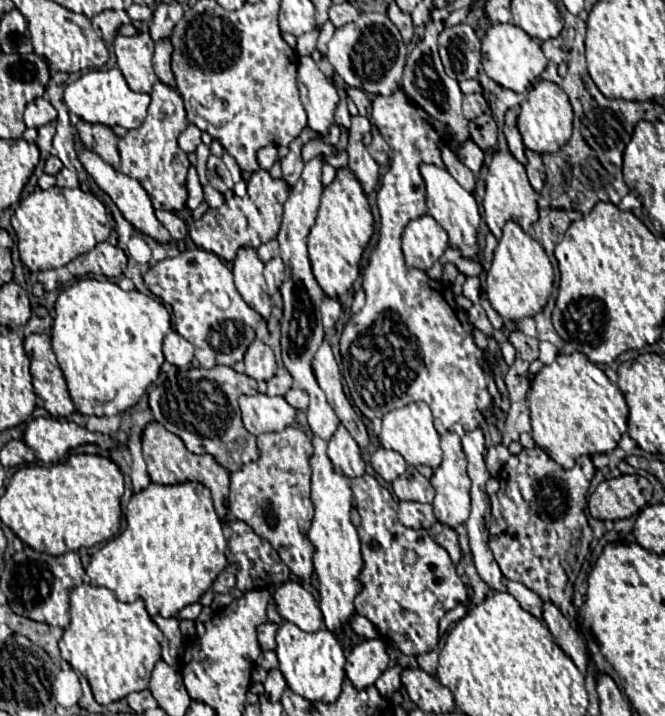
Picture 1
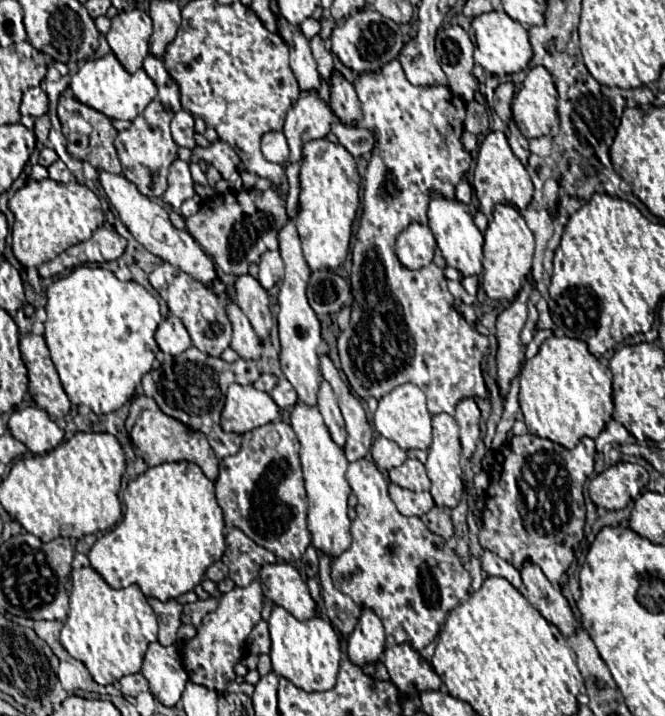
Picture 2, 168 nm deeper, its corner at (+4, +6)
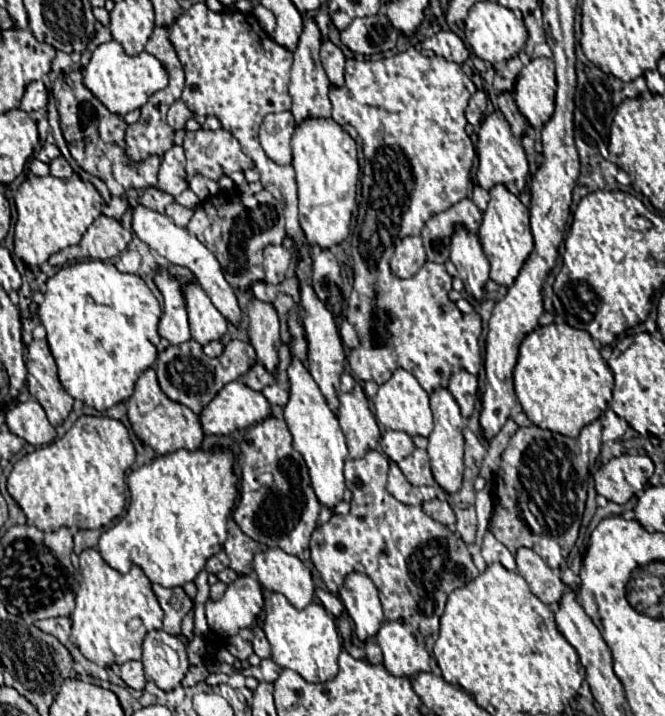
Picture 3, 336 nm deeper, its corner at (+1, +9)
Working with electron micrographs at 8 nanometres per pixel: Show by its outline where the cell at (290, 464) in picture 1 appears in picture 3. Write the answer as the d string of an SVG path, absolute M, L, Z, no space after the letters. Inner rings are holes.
M271 416L251 426L239 444L237 464L241 470L241 490L233 510L237 526L249 538L269 548L281 548L293 556L301 556L301 552L309 546L313 530L317 528L321 504L311 488L305 460L293 448L293 436L285 420ZM265 472L273 476L273 486L263 486L259 482L259 476Z

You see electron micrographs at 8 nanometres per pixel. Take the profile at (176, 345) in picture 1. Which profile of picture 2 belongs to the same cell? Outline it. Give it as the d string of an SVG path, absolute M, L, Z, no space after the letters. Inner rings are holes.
M172 313L158 325L156 343L160 345L160 349L162 349L164 353L170 353L170 355L180 355L182 351L186 351L186 349L192 345L186 327L184 327L182 321L180 321L176 315L172 315Z

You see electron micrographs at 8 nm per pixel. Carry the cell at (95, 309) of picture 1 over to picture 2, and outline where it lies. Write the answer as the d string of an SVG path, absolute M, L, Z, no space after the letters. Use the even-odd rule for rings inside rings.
M88 265L76 267L70 275L54 281L46 291L46 299L48 319L44 321L44 339L70 403L86 405L96 415L120 409L134 395L142 375L152 369L159 351L154 338L162 321L158 299L136 281L120 281L112 271Z

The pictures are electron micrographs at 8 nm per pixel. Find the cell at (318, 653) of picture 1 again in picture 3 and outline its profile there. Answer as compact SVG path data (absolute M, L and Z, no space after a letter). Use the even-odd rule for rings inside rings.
M273 594L265 602L265 634L271 644L271 658L281 668L295 670L305 682L327 682L337 676L337 658L341 652L341 638L335 626L335 618L317 602L305 610L295 610L283 594Z

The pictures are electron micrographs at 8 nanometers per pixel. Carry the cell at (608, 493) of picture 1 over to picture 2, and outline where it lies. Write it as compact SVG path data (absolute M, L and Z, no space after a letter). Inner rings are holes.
M618 463L602 471L590 481L588 493L598 507L624 509L628 501L635 500L646 481L642 479L644 471L638 465Z

